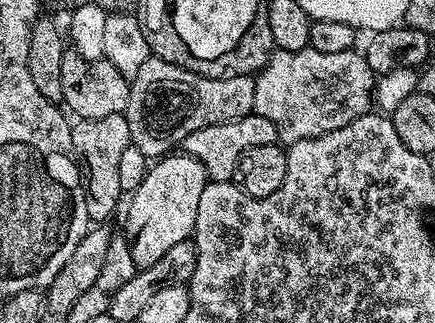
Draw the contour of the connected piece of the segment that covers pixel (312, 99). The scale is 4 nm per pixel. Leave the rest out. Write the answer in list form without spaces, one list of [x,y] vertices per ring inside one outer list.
[[[311,47],[299,51],[275,49],[254,80],[253,114],[268,117],[283,144],[320,137],[332,133],[332,129],[344,129],[356,117],[367,114],[372,107],[375,82],[374,70],[358,49],[344,53],[320,53]]]

